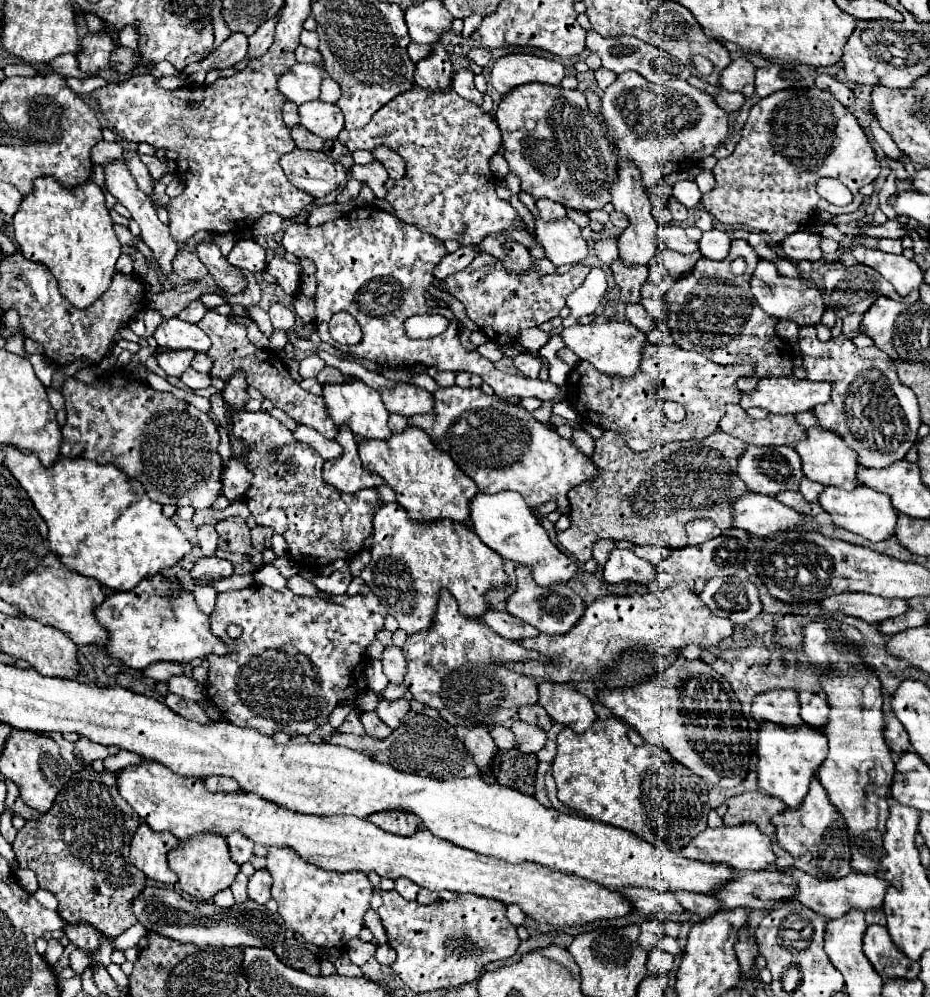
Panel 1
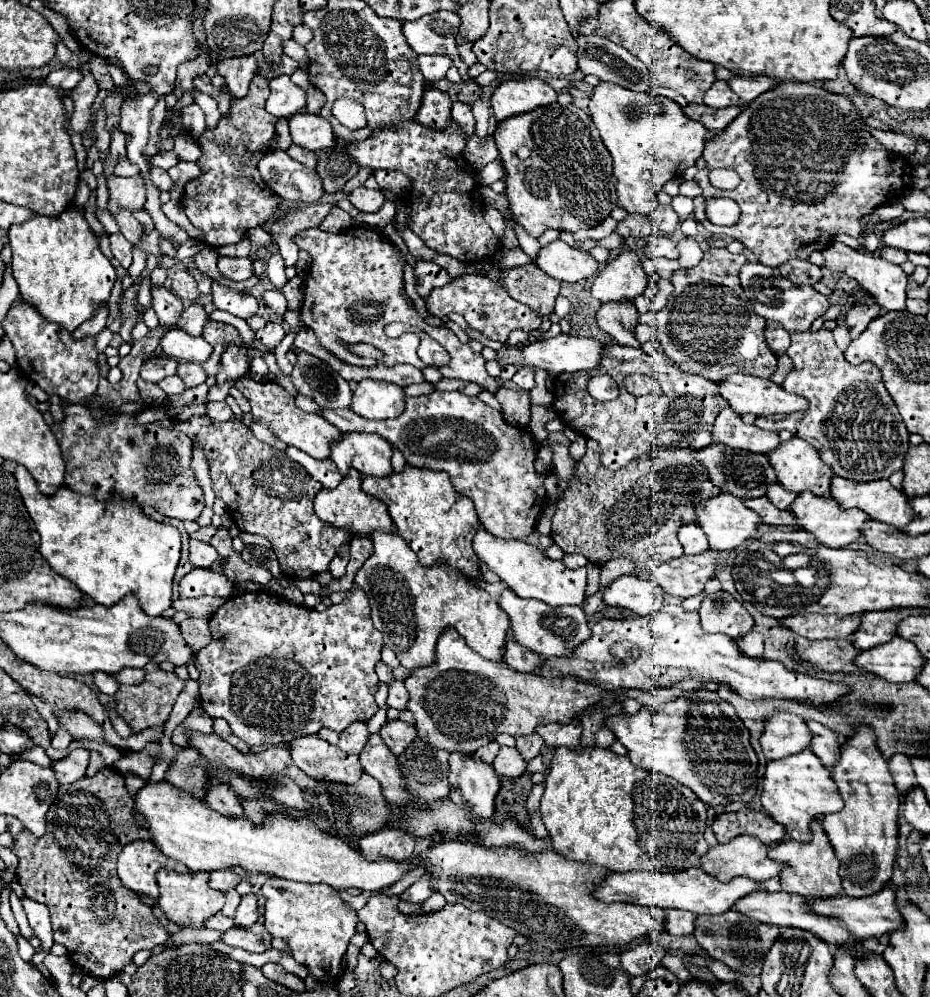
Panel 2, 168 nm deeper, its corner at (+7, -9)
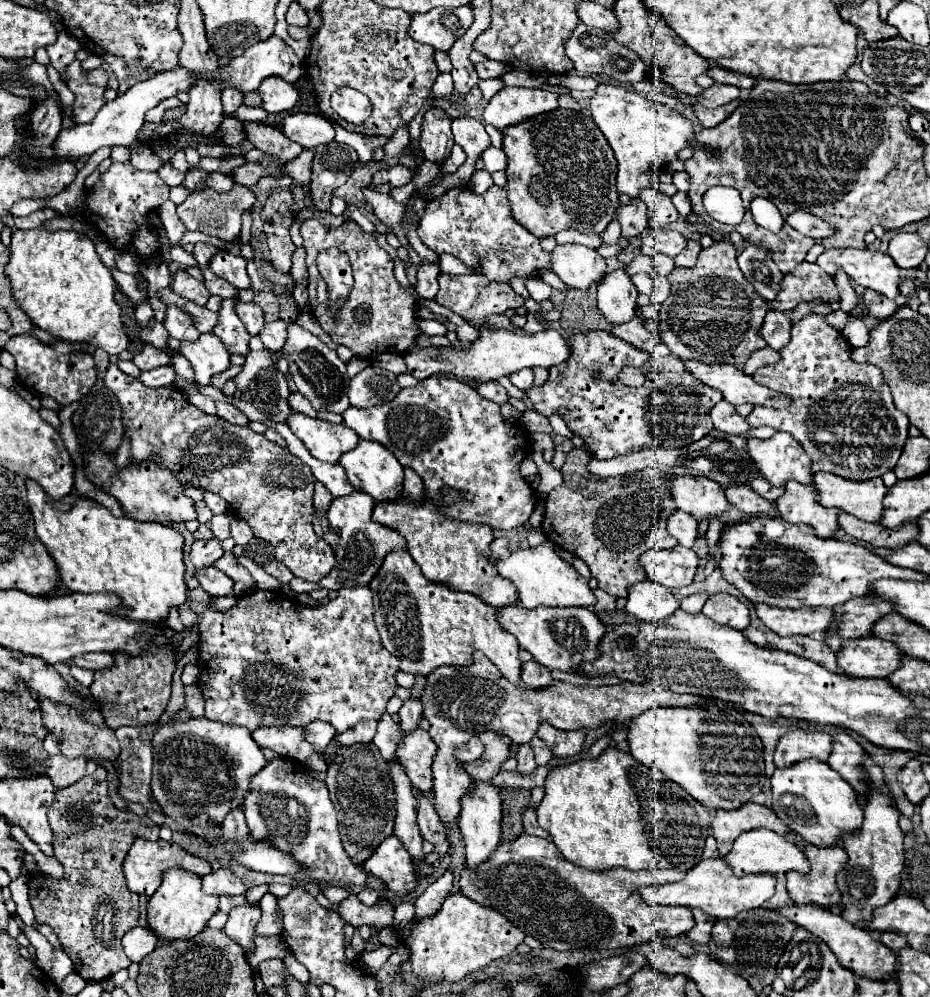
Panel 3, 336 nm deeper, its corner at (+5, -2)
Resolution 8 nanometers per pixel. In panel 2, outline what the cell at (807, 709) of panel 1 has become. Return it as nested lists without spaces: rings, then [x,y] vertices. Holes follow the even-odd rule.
[[[808,722],[812,734],[814,734],[814,746],[812,746],[812,752],[820,758],[820,762],[826,766],[826,770],[834,770],[834,764],[838,760],[838,754],[840,754],[840,738],[836,732],[828,730],[826,726],[818,724],[818,722]]]

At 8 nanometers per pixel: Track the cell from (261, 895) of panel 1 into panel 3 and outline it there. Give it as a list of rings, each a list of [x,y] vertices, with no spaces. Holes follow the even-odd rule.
[[[244,903],[240,907],[234,907],[230,913],[230,919],[224,927],[224,933],[236,941],[244,951],[252,949],[252,941],[254,941],[254,925],[260,921],[260,905],[252,907],[250,903]]]

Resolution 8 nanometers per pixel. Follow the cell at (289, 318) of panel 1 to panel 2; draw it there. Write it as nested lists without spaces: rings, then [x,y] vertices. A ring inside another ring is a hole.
[[[268,322],[262,330],[256,332],[256,340],[262,342],[268,350],[274,350],[282,342],[284,336],[286,336],[284,328],[280,324],[276,324],[276,322]]]

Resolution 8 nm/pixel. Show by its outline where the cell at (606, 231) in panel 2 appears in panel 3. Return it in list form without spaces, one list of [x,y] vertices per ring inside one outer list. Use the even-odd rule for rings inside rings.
[[[612,219],[610,221],[610,225],[606,227],[606,231],[602,233],[602,243],[618,243],[618,239],[620,239],[620,223],[618,223],[618,219]]]

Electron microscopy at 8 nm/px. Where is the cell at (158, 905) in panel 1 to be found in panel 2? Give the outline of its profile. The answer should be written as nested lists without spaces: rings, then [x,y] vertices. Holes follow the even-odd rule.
[[[256,922],[250,926],[250,930],[234,930],[230,928],[228,932],[222,934],[222,942],[228,946],[238,946],[248,952],[264,952],[270,948],[272,936],[264,930],[264,924]]]

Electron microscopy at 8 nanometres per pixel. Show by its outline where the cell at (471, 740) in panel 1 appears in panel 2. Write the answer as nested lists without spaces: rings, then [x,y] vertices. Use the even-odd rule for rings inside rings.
[[[450,756],[448,798],[456,806],[466,806],[476,818],[492,820],[494,800],[500,790],[500,778],[490,764],[476,762],[472,756]]]

